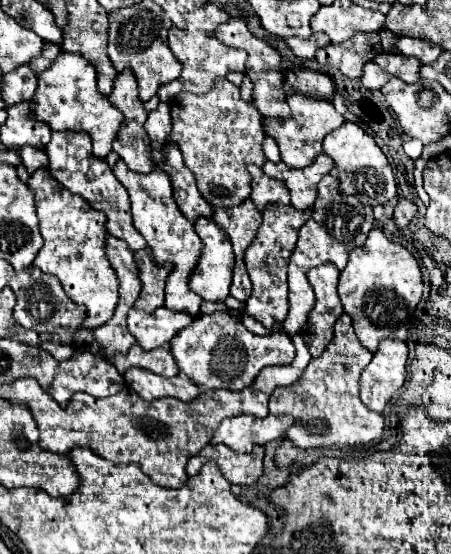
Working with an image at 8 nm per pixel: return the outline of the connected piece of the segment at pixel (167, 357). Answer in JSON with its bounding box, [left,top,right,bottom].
[110,344,180,378]

